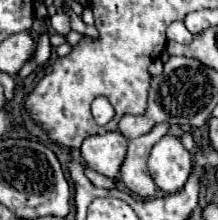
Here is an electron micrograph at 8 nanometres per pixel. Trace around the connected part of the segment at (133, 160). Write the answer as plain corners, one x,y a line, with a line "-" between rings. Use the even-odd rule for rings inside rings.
159,123
155,125
147,135
131,139
129,147
127,147
127,157
121,165
121,181
139,197
149,199
155,195
155,183
149,175
149,167
147,167
147,159
149,159
149,151
151,147
163,137
167,135
169,125
167,123

